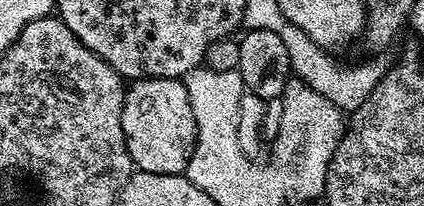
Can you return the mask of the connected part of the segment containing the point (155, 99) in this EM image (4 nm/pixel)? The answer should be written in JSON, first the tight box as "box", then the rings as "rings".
{"box":[123,78,198,175],"rings":[[[178,78],[136,79],[125,93],[123,132],[128,154],[139,172],[152,175],[182,174],[198,140],[188,85]]]}

